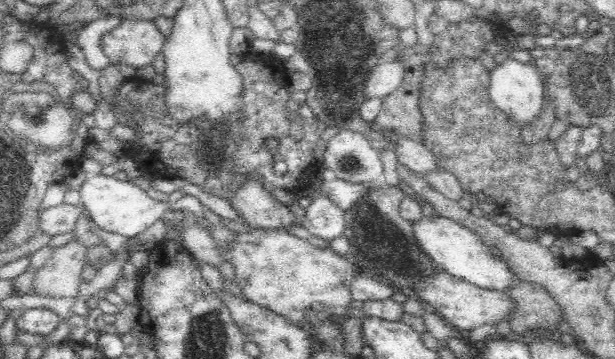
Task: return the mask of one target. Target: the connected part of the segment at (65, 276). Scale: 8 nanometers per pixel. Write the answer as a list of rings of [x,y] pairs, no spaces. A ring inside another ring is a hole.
[[[72,239],[56,248],[45,264],[35,271],[32,285],[37,294],[53,298],[75,298],[83,282],[84,257],[88,247],[84,241]]]

